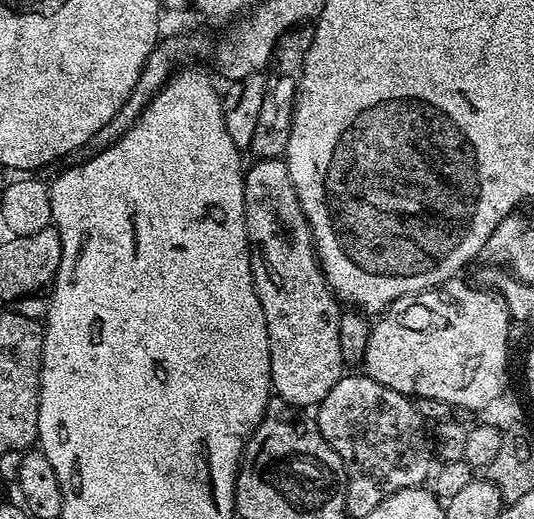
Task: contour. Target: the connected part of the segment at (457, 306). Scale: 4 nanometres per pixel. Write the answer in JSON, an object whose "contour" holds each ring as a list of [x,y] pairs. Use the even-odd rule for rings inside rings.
{"contour":[[[455,278],[439,287],[428,288],[425,292],[416,292],[412,296],[401,296],[396,302],[392,302],[385,312],[381,313],[373,321],[368,338],[367,350],[364,359],[365,375],[371,376],[376,382],[396,390],[400,394],[411,398],[423,396],[424,398],[439,399],[446,403],[451,409],[456,408],[476,408],[483,410],[488,406],[488,402],[496,398],[500,393],[507,391],[506,384],[506,359],[510,356],[510,326],[512,327],[511,313],[506,308],[506,303],[502,297],[493,291],[487,290],[482,286],[465,284],[462,278]]]}

